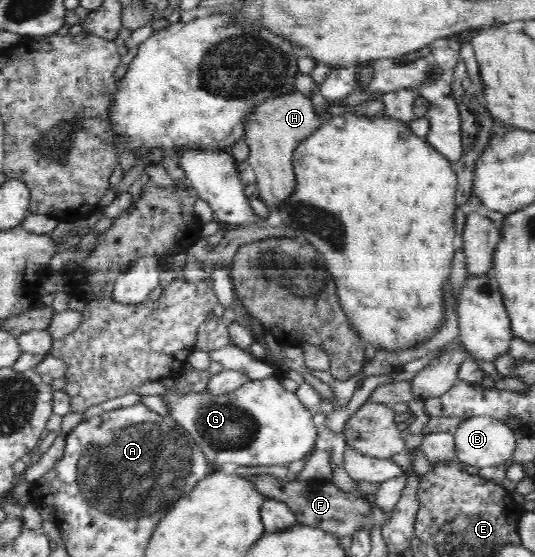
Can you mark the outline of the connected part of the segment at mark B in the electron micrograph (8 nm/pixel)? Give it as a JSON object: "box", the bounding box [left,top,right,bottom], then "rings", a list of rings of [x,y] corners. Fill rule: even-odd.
{"box":[455,416,515,467],"rings":[[[472,416],[455,430],[455,454],[461,463],[494,467],[514,455],[515,432],[499,419]]]}

